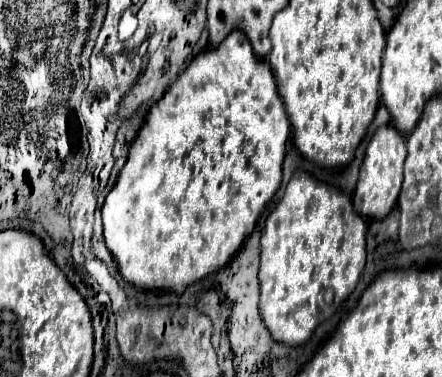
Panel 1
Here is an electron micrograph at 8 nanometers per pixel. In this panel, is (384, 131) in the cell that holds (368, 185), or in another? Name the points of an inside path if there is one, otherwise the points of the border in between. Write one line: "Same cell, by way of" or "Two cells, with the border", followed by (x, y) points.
Same cell, by way of (369, 168), (373, 158), (380, 157)

